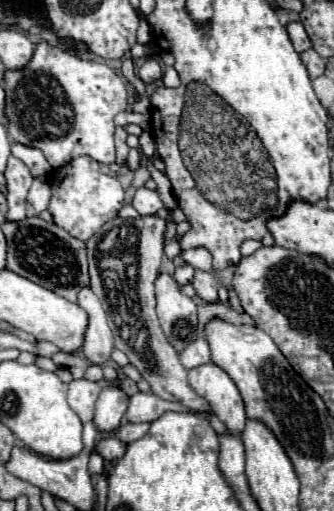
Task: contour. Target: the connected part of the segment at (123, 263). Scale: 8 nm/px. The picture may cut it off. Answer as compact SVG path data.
M157 214L141 216L141 218L133 218L133 220L115 218L115 220L107 222L97 234L93 234L93 238L87 240L91 290L97 294L97 298L105 306L105 312L109 316L109 328L113 330L113 336L115 336L115 348L119 348L121 352L127 354L129 362L141 372L143 380L147 380L151 384L151 392L157 394L163 400L179 402L179 404L183 404L185 408L189 408L193 412L211 414L209 402L205 402L205 398L201 398L189 386L187 370L181 366L177 350L173 350L173 346L167 342L165 334L159 328L157 316L155 316L155 292L153 292L155 288L153 288L153 282L159 274L159 264L161 264L161 258L163 258L165 232L167 232L167 222L163 218L159 218Z

